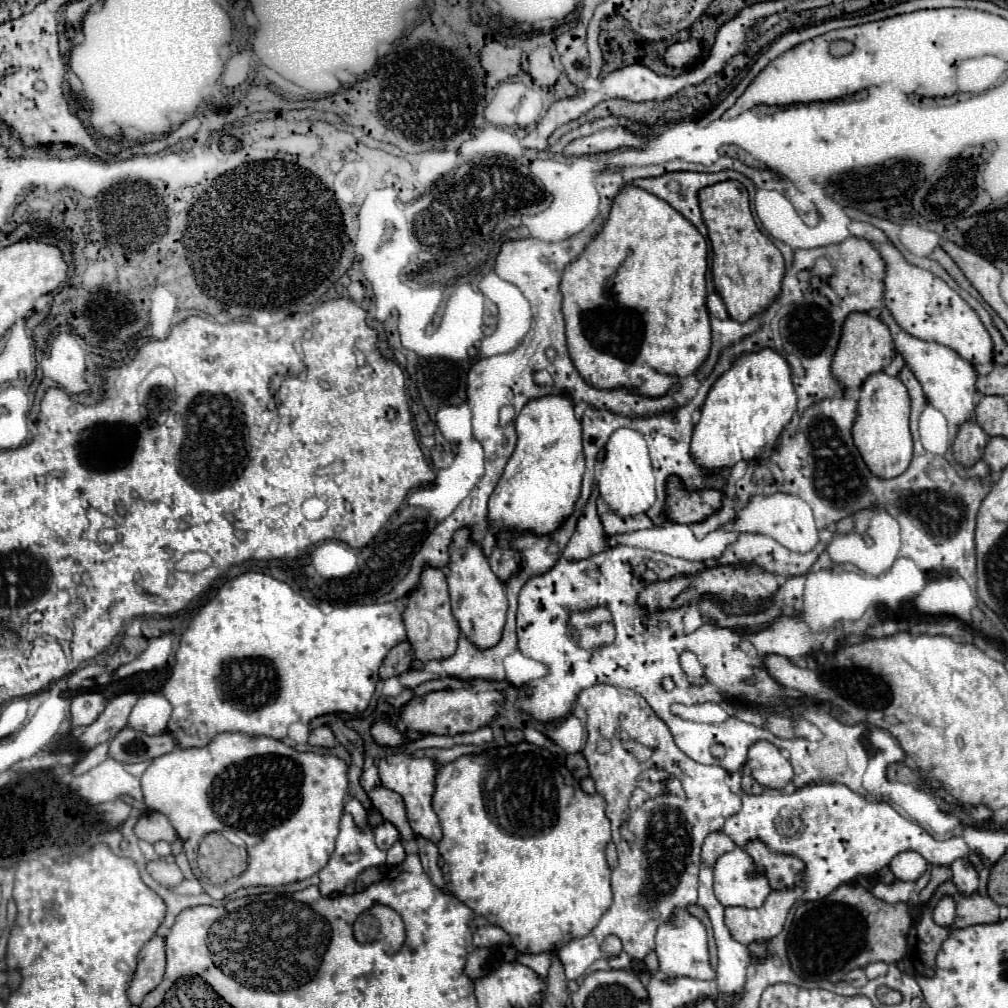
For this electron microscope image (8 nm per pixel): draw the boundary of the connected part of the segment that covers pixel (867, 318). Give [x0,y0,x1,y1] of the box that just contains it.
[833,312,893,388]

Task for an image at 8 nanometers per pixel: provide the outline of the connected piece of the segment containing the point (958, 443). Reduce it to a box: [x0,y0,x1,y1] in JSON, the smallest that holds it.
[953,420,989,466]

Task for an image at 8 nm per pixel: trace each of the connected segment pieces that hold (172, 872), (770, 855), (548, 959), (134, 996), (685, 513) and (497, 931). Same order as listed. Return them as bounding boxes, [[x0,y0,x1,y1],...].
[[147,858,183,888],[745,842,805,890],[517,952,553,978],[129,936,165,1004],[665,478,723,524],[473,926,509,946]]

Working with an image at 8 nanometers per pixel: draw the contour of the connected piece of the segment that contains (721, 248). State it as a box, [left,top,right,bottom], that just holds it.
[699,180,785,322]

